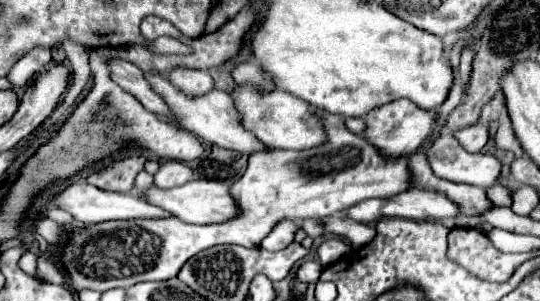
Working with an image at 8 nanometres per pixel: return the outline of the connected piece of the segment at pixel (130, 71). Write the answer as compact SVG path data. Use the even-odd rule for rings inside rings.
M112 58L108 62L108 70L110 70L110 78L120 86L124 88L126 92L130 92L134 98L140 100L140 104L154 112L154 114L164 114L164 116L170 116L168 114L168 108L164 106L164 100L152 92L152 88L148 86L148 82L144 80L142 76L142 70L128 62L128 60L120 60L120 58Z

